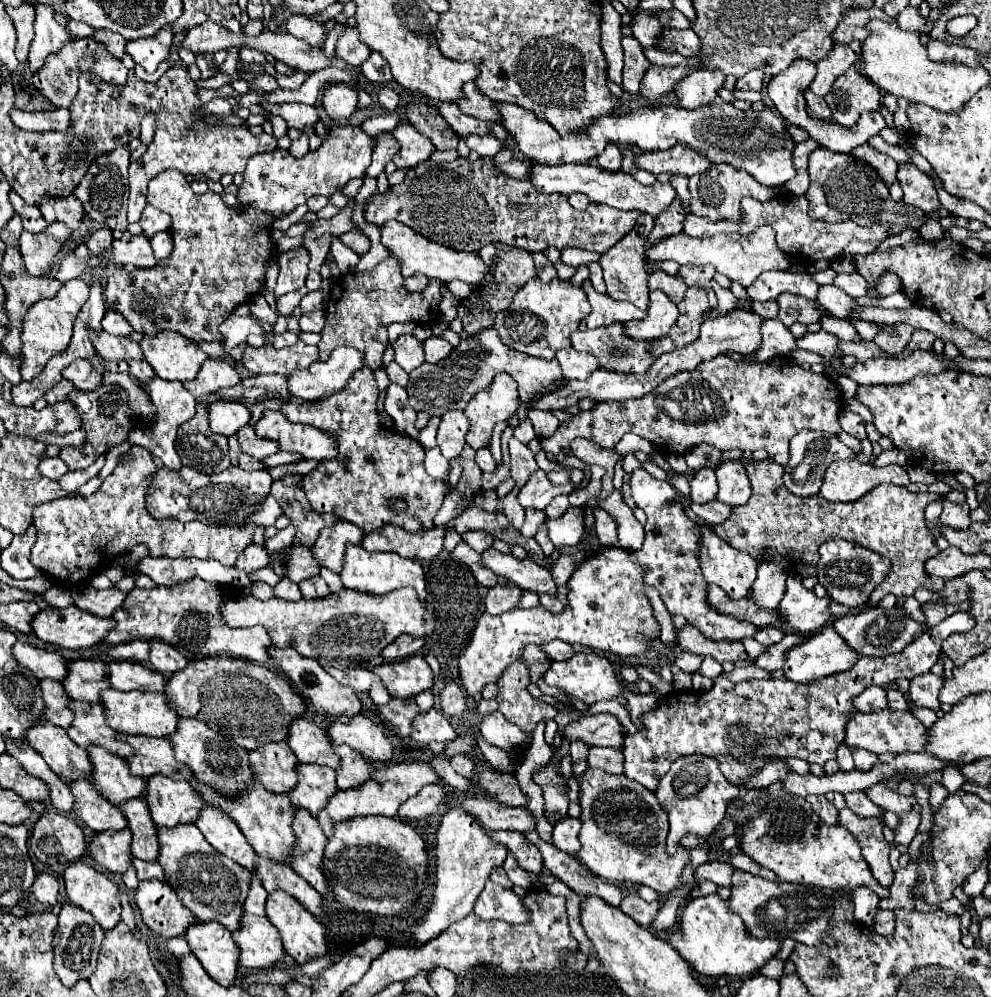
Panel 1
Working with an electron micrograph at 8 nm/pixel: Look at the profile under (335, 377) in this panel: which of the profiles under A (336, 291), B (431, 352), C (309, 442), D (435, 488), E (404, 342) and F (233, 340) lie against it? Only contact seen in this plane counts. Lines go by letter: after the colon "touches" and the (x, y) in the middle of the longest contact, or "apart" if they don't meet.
A: touches (346, 346)
B: apart
C: apart
D: touches (343, 388)
E: apart
F: apart

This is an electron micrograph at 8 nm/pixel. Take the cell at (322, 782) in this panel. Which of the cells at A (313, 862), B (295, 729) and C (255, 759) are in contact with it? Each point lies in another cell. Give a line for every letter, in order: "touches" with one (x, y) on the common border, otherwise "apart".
A: touches (306, 810)
B: touches (317, 764)
C: touches (296, 778)

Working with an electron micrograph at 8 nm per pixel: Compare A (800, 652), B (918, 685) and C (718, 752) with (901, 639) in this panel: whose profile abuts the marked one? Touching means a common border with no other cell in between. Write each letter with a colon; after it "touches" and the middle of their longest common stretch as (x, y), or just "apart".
A: touches (843, 641)
B: apart
C: touches (892, 654)

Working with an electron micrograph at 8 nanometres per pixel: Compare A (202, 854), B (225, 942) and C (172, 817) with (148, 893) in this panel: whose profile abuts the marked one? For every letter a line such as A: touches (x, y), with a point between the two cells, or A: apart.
A: touches (180, 900)
B: touches (189, 925)
C: apart

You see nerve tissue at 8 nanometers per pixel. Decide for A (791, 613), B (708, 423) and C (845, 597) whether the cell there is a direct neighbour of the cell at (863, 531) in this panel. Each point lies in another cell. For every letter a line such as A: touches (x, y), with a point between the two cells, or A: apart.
A: touches (796, 574)
B: touches (775, 462)
C: touches (860, 546)

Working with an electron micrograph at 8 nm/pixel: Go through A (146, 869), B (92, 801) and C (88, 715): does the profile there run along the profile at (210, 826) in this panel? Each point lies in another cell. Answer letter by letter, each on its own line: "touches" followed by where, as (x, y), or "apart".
A: apart
B: apart
C: apart

